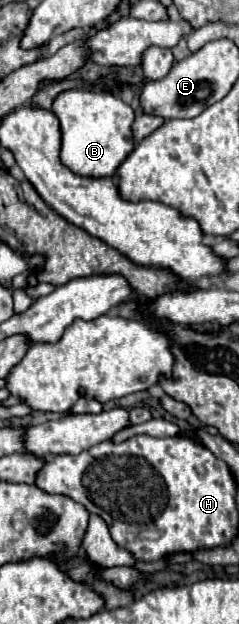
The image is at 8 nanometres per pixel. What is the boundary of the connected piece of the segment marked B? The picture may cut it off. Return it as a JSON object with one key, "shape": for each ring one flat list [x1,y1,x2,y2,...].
{"shape":[[66,90,54,98,52,112,60,120,62,130,60,152,62,164,80,176,92,178,116,176,118,166,126,160,126,156,134,148,130,132,134,122,134,110,112,92]]}

